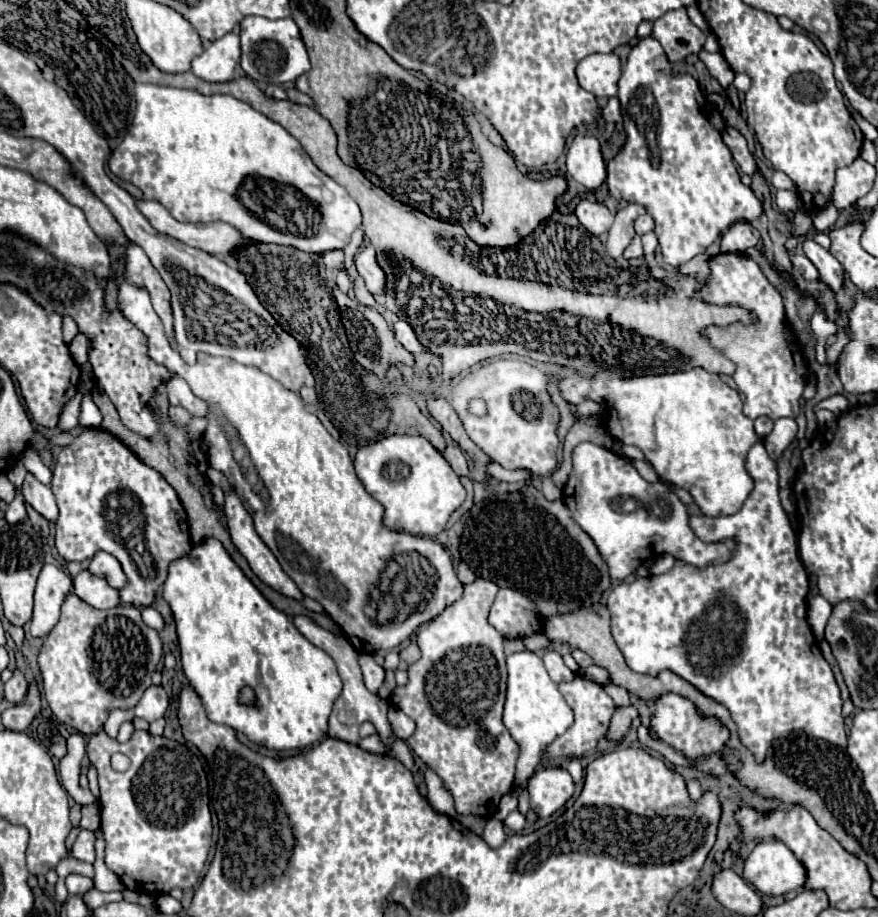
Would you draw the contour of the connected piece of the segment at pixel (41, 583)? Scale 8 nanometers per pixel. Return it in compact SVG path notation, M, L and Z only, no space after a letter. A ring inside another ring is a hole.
M44 565L34 595L34 617L30 621L32 637L46 637L60 621L60 605L72 591L72 577L56 565Z

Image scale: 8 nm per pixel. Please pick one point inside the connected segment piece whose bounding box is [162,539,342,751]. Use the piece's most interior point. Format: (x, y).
(230, 636)

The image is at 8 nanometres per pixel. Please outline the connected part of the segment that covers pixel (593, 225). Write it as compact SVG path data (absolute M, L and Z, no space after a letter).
M582 199L578 203L576 217L594 235L606 233L614 221L614 215L610 213L610 209L604 203L596 203L596 201L588 201L588 199Z

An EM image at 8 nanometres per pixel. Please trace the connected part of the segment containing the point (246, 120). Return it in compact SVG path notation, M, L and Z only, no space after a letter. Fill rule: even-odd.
M136 83L136 113L132 127L124 141L112 151L110 157L110 171L124 181L134 183L138 189L144 191L144 199L162 203L174 219L184 223L198 223L198 221L224 221L236 227L244 237L262 241L262 243L276 243L276 245L290 245L306 253L326 253L330 249L344 249L350 243L352 231L360 225L360 207L356 201L340 187L336 181L326 177L302 149L302 145L286 131L282 125L274 123L266 115L252 109L248 103L234 99L232 95L200 95L198 91L188 89L174 89L174 87L160 87L160 85L146 85ZM246 175L260 175L278 183L292 185L300 189L306 197L316 199L322 215L320 233L312 237L294 237L290 233L280 233L278 229L270 227L268 223L260 221L254 213L250 213L236 197L238 187L246 179Z

